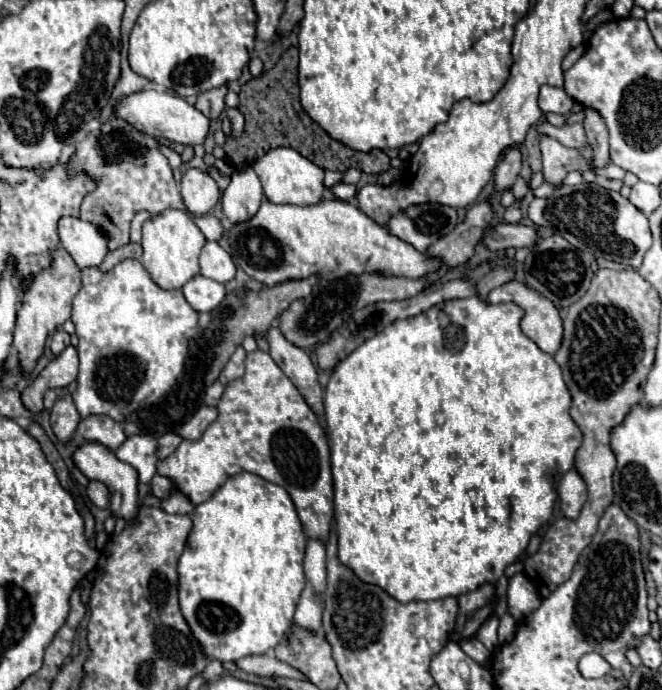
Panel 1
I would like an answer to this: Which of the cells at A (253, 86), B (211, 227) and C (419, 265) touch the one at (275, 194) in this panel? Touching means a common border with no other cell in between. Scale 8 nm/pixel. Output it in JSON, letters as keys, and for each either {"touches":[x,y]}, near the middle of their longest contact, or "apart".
{"A":{"touches":[291,148]},"B":"apart","C":{"touches":[290,203]}}

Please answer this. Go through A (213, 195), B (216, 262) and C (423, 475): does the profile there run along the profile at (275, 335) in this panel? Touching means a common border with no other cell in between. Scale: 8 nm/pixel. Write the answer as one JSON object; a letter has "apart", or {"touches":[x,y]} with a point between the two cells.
{"A":"apart","B":"apart","C":{"touches":[323,409]}}

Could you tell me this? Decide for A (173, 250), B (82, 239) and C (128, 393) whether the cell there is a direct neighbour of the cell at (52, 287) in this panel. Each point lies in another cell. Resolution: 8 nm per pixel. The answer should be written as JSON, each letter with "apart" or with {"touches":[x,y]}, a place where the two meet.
{"A":"apart","B":{"touches":[71,256]},"C":{"touches":[76,294]}}

